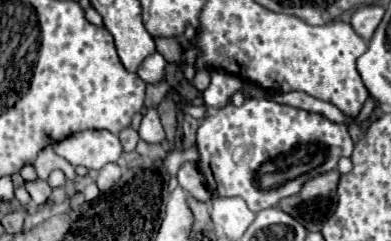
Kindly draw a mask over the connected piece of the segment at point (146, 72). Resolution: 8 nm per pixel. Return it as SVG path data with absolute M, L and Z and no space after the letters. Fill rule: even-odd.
M160 53L145 58L137 70L137 74L141 76L141 80L149 82L149 84L159 84L165 80L165 66L167 61L161 57Z

